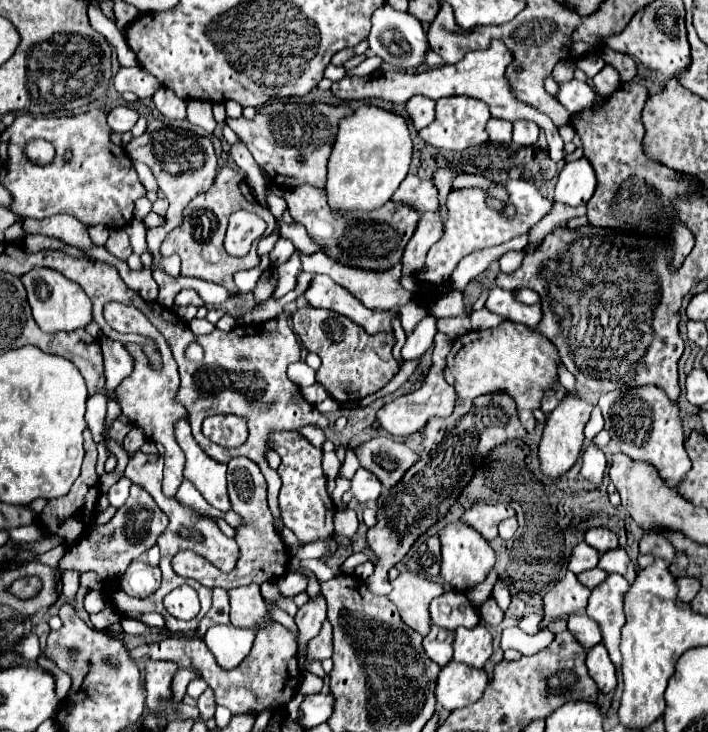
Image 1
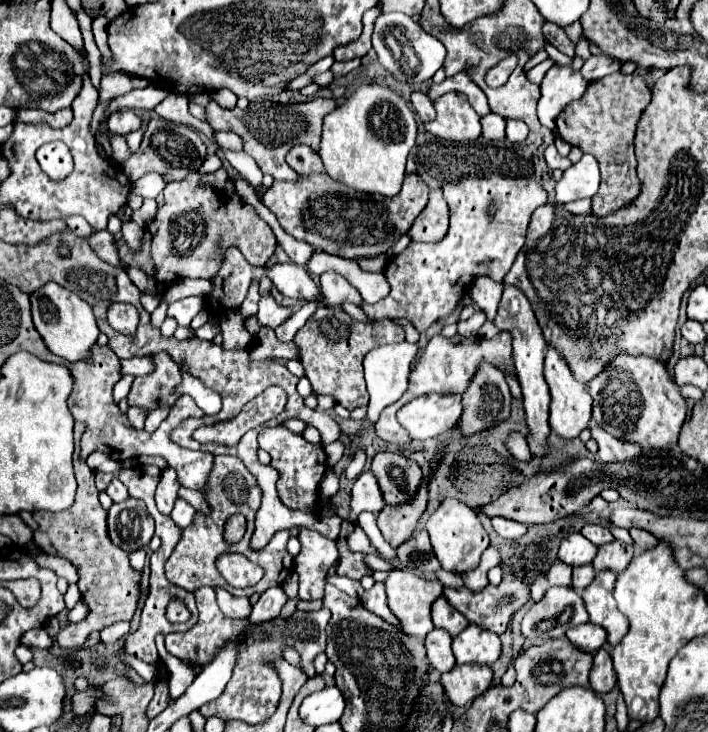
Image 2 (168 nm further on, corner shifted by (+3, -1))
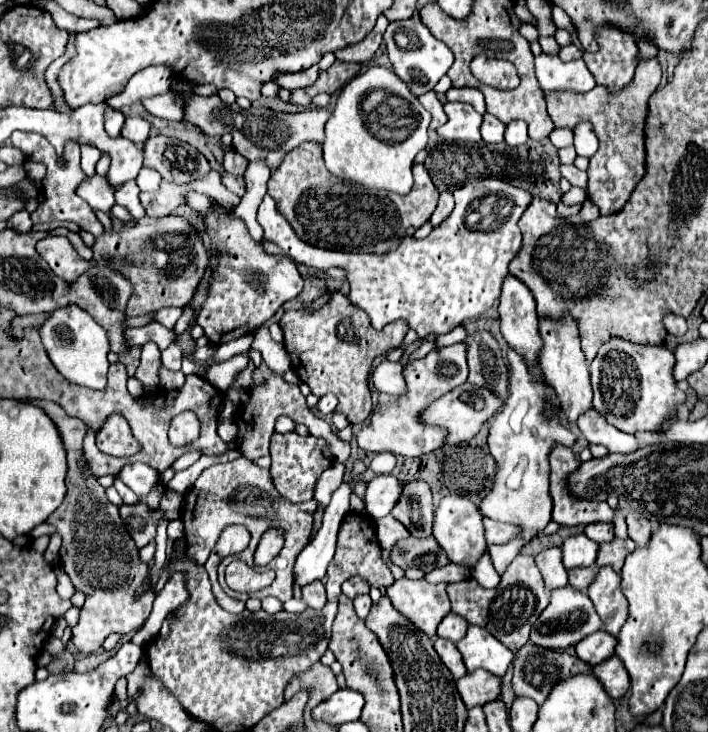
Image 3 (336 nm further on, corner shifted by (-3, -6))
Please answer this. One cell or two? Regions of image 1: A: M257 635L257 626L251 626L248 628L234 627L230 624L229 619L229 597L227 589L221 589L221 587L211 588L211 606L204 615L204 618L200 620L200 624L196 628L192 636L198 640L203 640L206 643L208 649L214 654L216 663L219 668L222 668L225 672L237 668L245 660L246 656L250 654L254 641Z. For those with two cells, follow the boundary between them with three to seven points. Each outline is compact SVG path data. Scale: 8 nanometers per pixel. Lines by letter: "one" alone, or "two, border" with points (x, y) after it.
A: two, border (229, 624), (216, 624), (203, 636), (203, 640)

